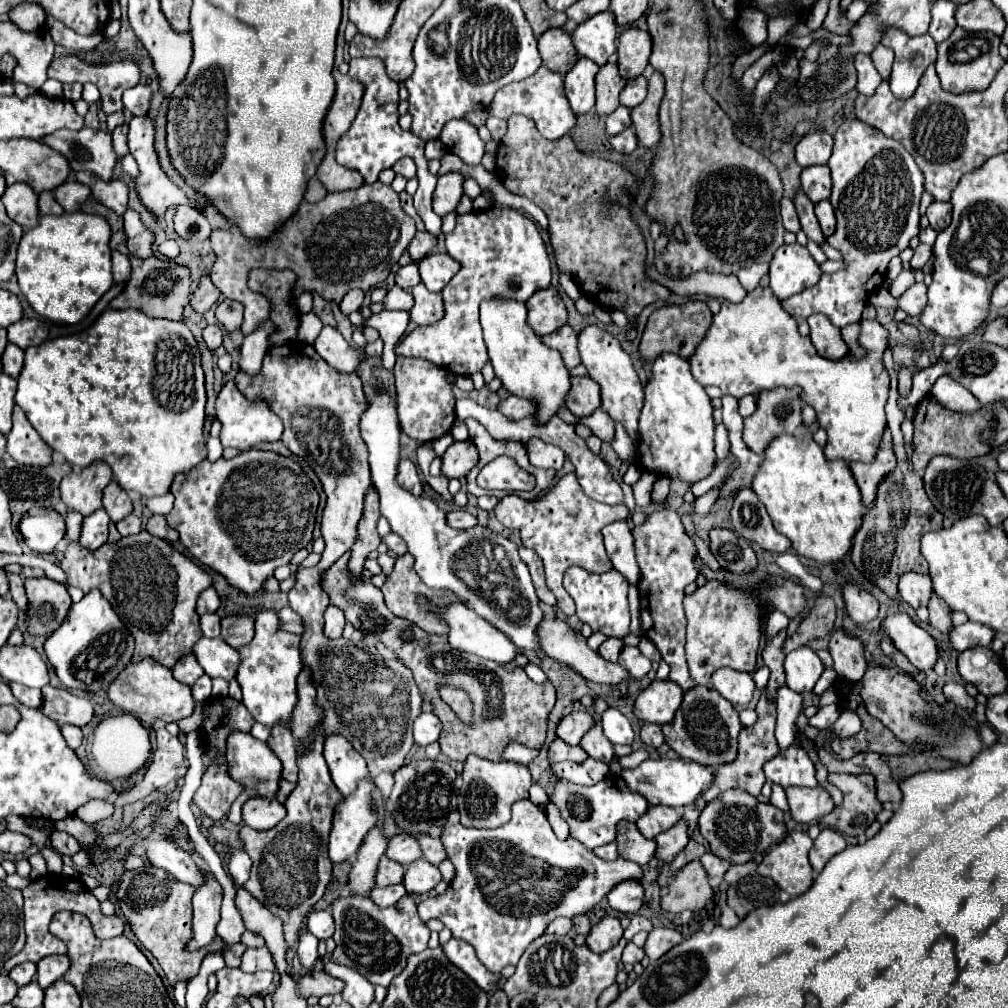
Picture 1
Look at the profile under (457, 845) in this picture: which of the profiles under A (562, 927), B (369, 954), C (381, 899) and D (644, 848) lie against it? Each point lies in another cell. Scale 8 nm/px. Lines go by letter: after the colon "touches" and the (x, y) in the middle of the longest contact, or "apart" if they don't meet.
A: touches (554, 919)
B: touches (419, 914)
C: apart
D: touches (630, 860)

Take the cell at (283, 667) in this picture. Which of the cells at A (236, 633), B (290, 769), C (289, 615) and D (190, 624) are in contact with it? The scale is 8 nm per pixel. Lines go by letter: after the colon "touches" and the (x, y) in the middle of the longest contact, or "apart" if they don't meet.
A: touches (253, 634)
B: touches (280, 723)
C: touches (285, 629)
D: apart

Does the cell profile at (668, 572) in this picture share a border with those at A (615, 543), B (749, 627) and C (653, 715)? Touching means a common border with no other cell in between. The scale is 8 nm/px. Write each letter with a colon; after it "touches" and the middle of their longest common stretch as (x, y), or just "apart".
A: touches (635, 557)
B: touches (684, 642)
C: touches (676, 684)

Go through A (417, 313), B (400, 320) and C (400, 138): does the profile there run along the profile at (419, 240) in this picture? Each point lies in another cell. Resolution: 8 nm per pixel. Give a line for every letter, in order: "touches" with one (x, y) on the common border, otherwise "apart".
A: apart
B: apart
C: touches (425, 226)

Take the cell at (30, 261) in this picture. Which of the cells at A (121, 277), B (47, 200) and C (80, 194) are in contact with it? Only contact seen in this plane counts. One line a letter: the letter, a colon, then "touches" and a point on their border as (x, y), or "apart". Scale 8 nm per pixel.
A: touches (112, 269)
B: touches (51, 214)
C: touches (72, 211)

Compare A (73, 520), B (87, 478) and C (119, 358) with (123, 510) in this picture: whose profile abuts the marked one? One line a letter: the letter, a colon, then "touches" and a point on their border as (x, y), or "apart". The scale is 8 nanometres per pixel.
A: apart
B: touches (102, 493)
C: touches (120, 485)

